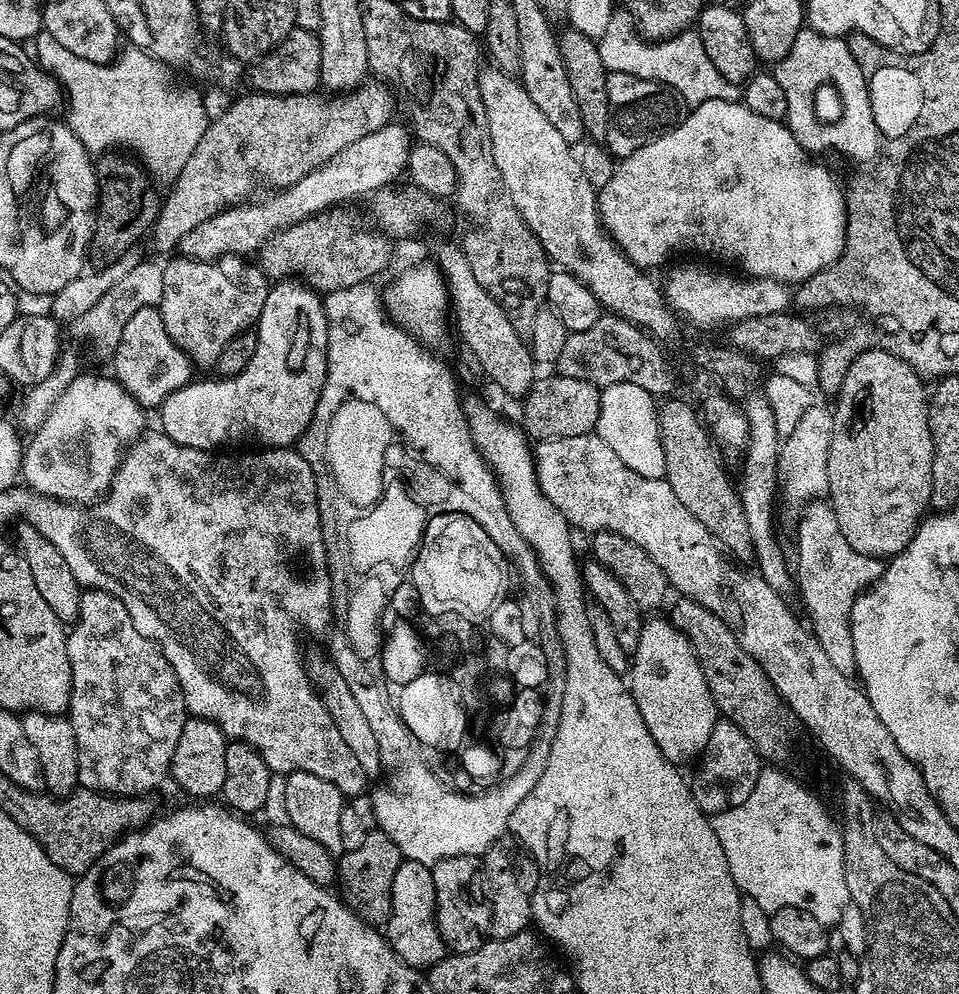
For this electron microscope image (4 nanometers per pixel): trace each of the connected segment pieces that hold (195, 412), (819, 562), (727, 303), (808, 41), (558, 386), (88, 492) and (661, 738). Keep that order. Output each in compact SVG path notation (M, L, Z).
M289 278L273 283L266 294L266 302L262 306L262 314L254 328L256 334L256 349L250 358L250 362L238 374L215 378L216 380L193 379L186 386L174 390L174 394L167 396L160 403L158 415L160 415L159 427L174 442L182 446L194 446L195 448L207 448L209 450L220 450L223 444L244 444L249 440L249 445L263 446L265 448L287 448L295 445L302 433L312 426L314 410L318 406L318 398L324 389L326 374L328 373L328 316L324 313L324 301L321 293L311 289L307 284L296 278Z
M817 498L803 505L804 513L801 514L800 529L796 532L796 564L794 560L794 580L800 583L800 596L804 599L804 608L812 619L810 631L816 640L826 650L826 658L838 670L838 674L852 678L856 676L856 659L854 658L854 642L852 641L852 607L866 588L871 588L872 583L880 576L882 564L875 556L858 554L846 538L842 538L842 530L836 521L836 515L831 503Z
M680 264L672 273L668 276L668 285L665 283L663 285L662 291L668 301L671 304L673 311L678 313L681 317L684 316L692 324L697 324L700 328L720 328L723 329L725 326L731 326L737 324L739 320L749 320L750 318L758 318L759 316L769 316L775 312L783 312L789 306L788 296L790 300L790 288L789 285L785 284L783 280L767 280L766 278L753 278L747 274L735 274L736 276L731 276L728 272L715 272L712 268L699 268L696 264Z
M813 28L800 29L798 38L794 38L794 46L790 46L790 52L774 65L774 75L778 78L782 88L786 88L792 96L792 74L802 74L802 82L814 84L820 74L826 74L826 78L836 80L838 86L846 92L846 96L852 98L852 112L858 114L858 126L860 126L860 154L853 154L851 159L856 162L868 162L882 152L882 137L878 126L874 122L874 114L870 110L870 98L868 97L868 82L866 76L880 70L882 66L892 65L897 61L898 54L891 51L884 44L873 40L872 35L853 32L847 39L835 34L823 36L821 32L815 32Z
M559 374L543 376L541 375L535 381L528 395L522 400L522 405L524 405L522 427L525 433L536 442L589 435L598 422L601 389L578 378Z
M111 375L76 376L70 386L54 402L46 422L31 433L32 441L27 441L24 460L20 463L23 483L34 492L40 492L51 500L62 500L65 504L87 506L100 499L112 485L114 474L124 459L126 449L140 439L144 428L145 409Z
M645 619L638 646L630 660L631 674L632 697L638 702L650 738L658 742L658 750L677 766L683 765L683 760L695 761L710 742L710 734L714 734L718 713L688 635L671 619Z

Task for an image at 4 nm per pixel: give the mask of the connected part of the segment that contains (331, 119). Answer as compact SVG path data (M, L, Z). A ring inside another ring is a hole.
M365 82L347 94L320 96L316 92L307 92L297 96L271 96L269 92L253 91L251 95L234 101L220 117L216 116L206 126L206 132L194 147L186 166L171 182L172 193L163 197L160 215L150 229L150 241L158 251L168 252L171 248L173 251L180 239L194 230L194 226L202 226L202 222L214 218L214 214L223 208L231 208L251 197L248 195L263 184L269 184L269 189L279 190L306 178L310 170L330 162L330 158L334 158L338 150L350 146L350 142L358 142L358 138L366 138L366 134L385 128L393 119L392 111L398 108L391 87L383 82Z

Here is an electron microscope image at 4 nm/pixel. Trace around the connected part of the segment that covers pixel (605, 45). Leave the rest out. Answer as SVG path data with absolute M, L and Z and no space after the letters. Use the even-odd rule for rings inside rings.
M616 10L607 23L606 31L598 39L596 49L609 72L634 74L638 78L670 86L684 100L685 105L695 106L711 100L741 99L741 85L718 74L714 62L710 62L710 54L706 54L706 46L702 46L699 32L695 30L680 32L665 40L646 42L638 34L633 17L627 11Z

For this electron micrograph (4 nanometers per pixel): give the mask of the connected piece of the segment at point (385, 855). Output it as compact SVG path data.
M370 830L362 847L344 852L337 863L337 881L344 901L364 922L373 926L385 925L392 909L394 875L403 856L394 840L384 832Z

